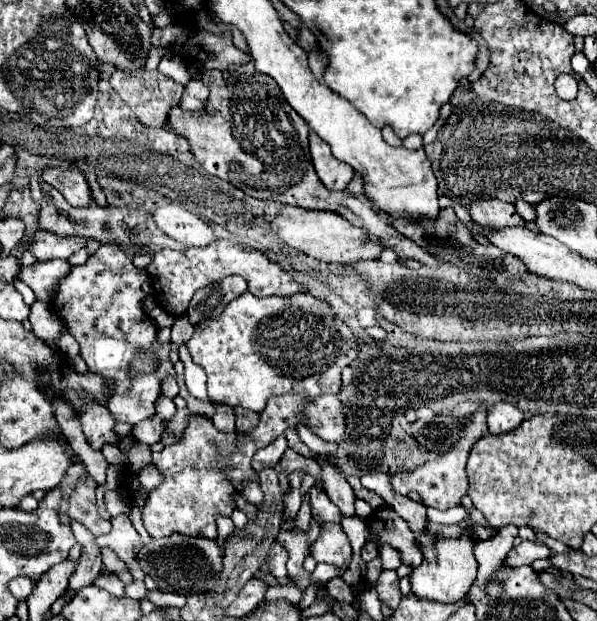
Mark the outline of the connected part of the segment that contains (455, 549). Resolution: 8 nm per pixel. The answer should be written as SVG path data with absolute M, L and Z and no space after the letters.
M439 539L439 543L423 543L423 563L411 571L411 593L417 599L437 601L437 603L455 603L463 599L477 577L477 563L471 555L471 539Z

